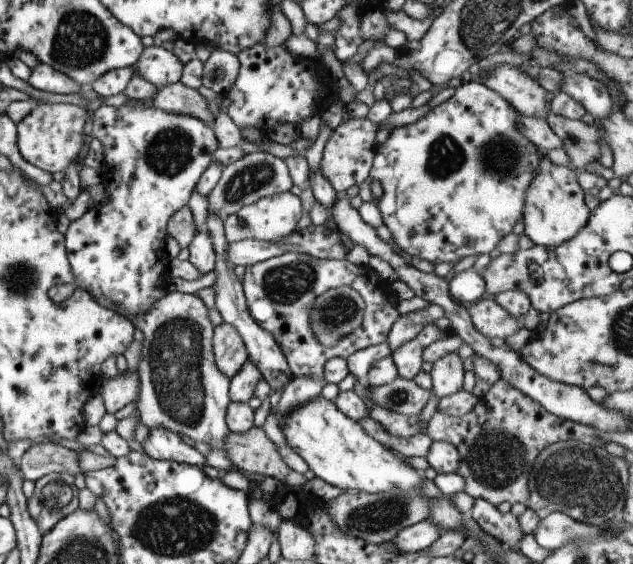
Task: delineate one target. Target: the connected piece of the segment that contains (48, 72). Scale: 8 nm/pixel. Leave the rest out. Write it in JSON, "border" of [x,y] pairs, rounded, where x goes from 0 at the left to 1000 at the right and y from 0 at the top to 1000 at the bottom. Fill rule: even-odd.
{"border":[[[68,110],[47,126],[44,147],[58,160],[85,167],[117,167],[128,158],[107,133]]]}

